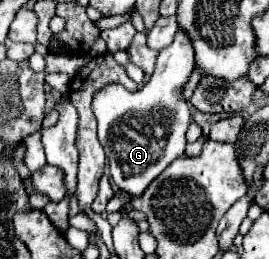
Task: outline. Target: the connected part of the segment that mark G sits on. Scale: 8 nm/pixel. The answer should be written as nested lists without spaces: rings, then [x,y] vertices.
[[[178,31],[170,47],[164,47],[164,51],[158,53],[156,71],[144,87],[130,93],[124,85],[110,83],[92,99],[92,111],[98,121],[98,139],[108,155],[112,181],[132,197],[140,197],[152,179],[184,155],[190,109],[182,91],[194,67],[192,39],[186,39],[184,31]]]

